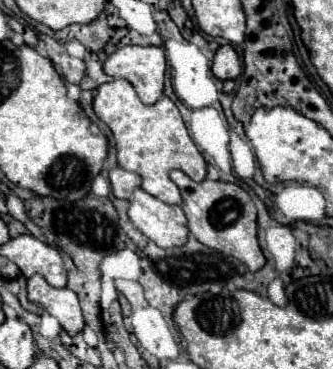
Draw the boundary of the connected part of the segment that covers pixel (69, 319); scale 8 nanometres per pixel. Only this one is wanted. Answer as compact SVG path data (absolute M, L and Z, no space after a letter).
M41 275L31 277L27 283L27 289L29 289L29 301L45 307L53 317L57 317L61 327L69 335L77 335L83 331L85 321L83 321L79 299L75 291L67 287L55 289Z

